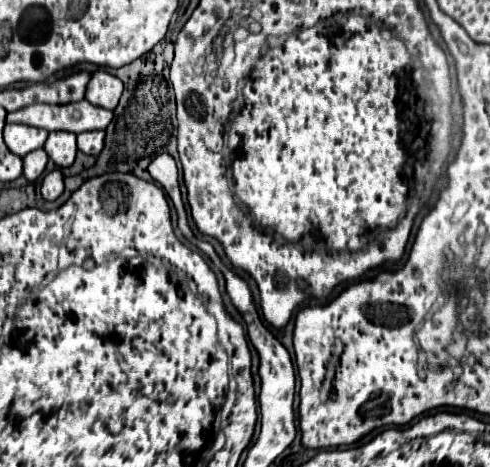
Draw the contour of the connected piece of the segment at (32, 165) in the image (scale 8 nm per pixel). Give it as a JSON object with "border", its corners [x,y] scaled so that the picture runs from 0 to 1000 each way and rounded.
{"border":[[[67,321],[67,325],[59,325],[51,338],[47,338],[47,377],[59,385],[59,390],[71,390],[84,373],[88,373],[88,364],[92,364],[92,355],[96,355],[96,330],[92,330],[92,321]]]}

